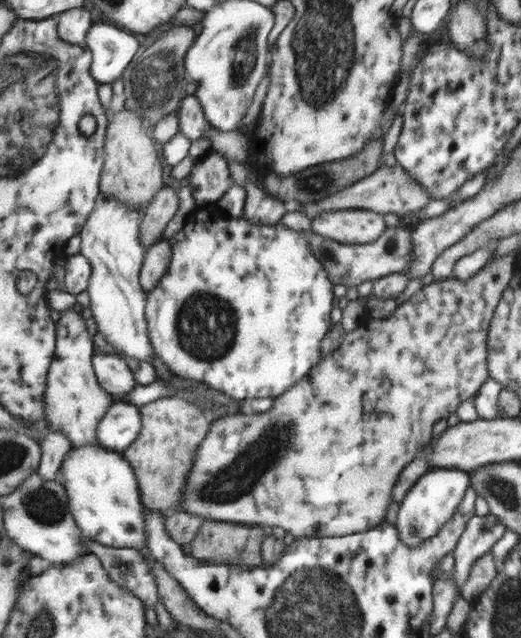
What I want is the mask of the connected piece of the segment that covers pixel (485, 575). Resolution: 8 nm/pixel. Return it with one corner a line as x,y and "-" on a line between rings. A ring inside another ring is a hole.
491,554
477,558
470,567
464,584
459,588
459,596
466,602
472,601
490,584
497,575
497,570

